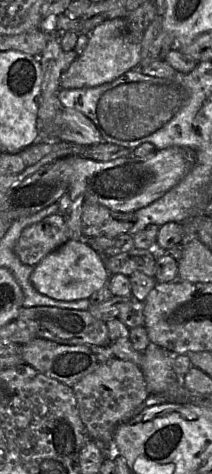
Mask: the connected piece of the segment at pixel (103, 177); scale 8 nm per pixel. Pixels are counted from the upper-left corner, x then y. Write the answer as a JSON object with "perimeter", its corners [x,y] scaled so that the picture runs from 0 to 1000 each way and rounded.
{"perimeter":[[[887,310],[745,314],[689,331],[627,325],[524,340],[349,333],[330,405],[387,407],[396,426],[486,432],[533,445],[642,447],[769,414],[825,392],[920,344],[920,321]]]}

